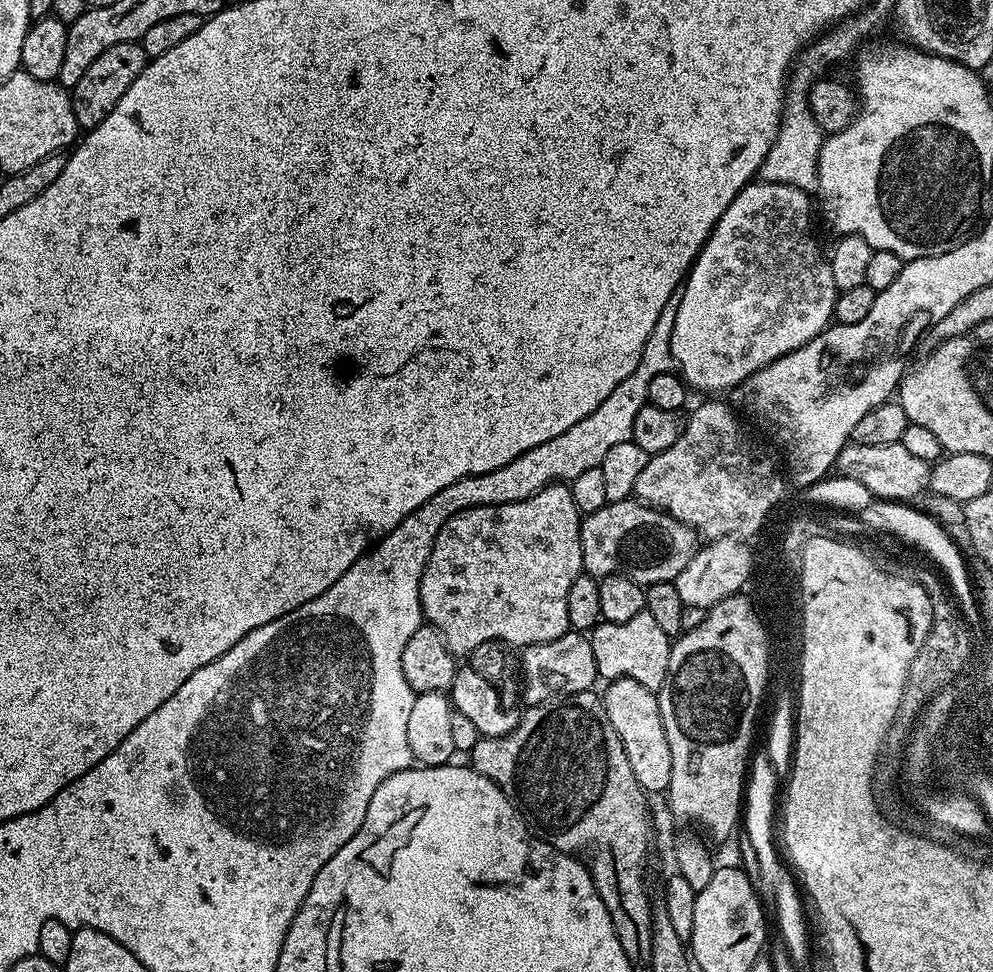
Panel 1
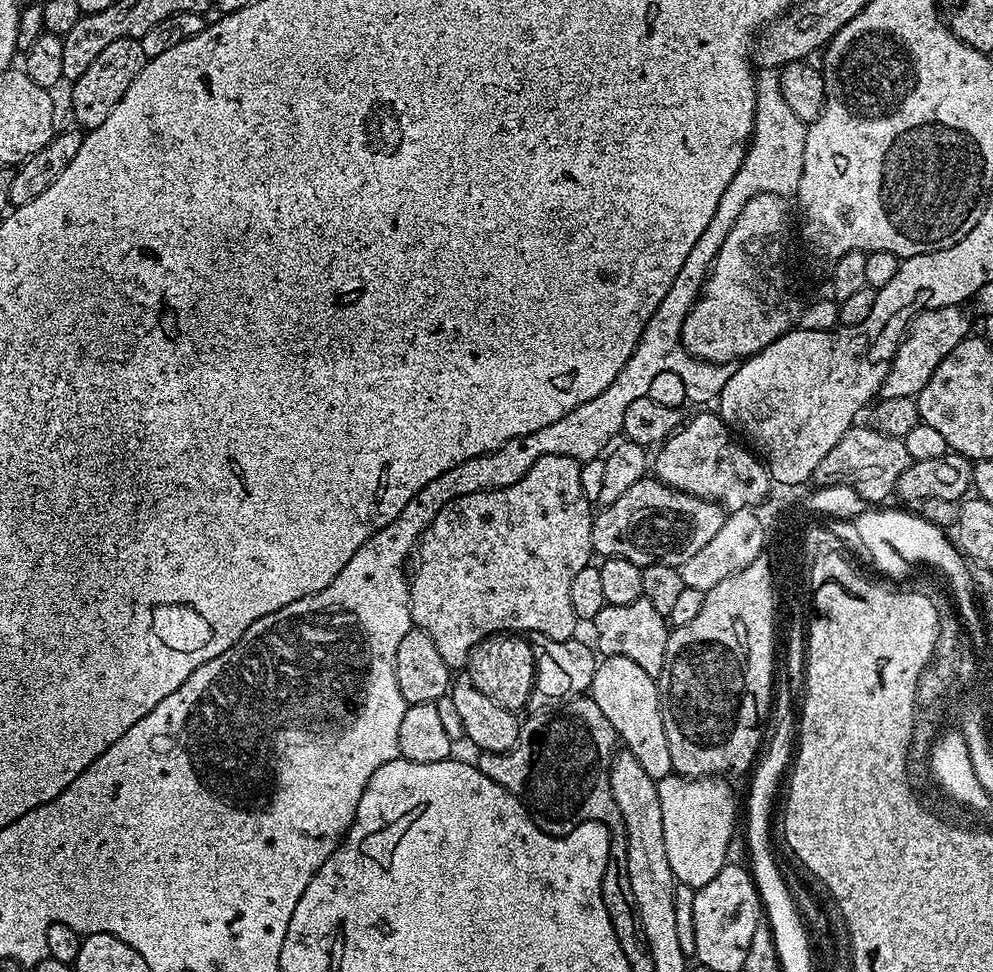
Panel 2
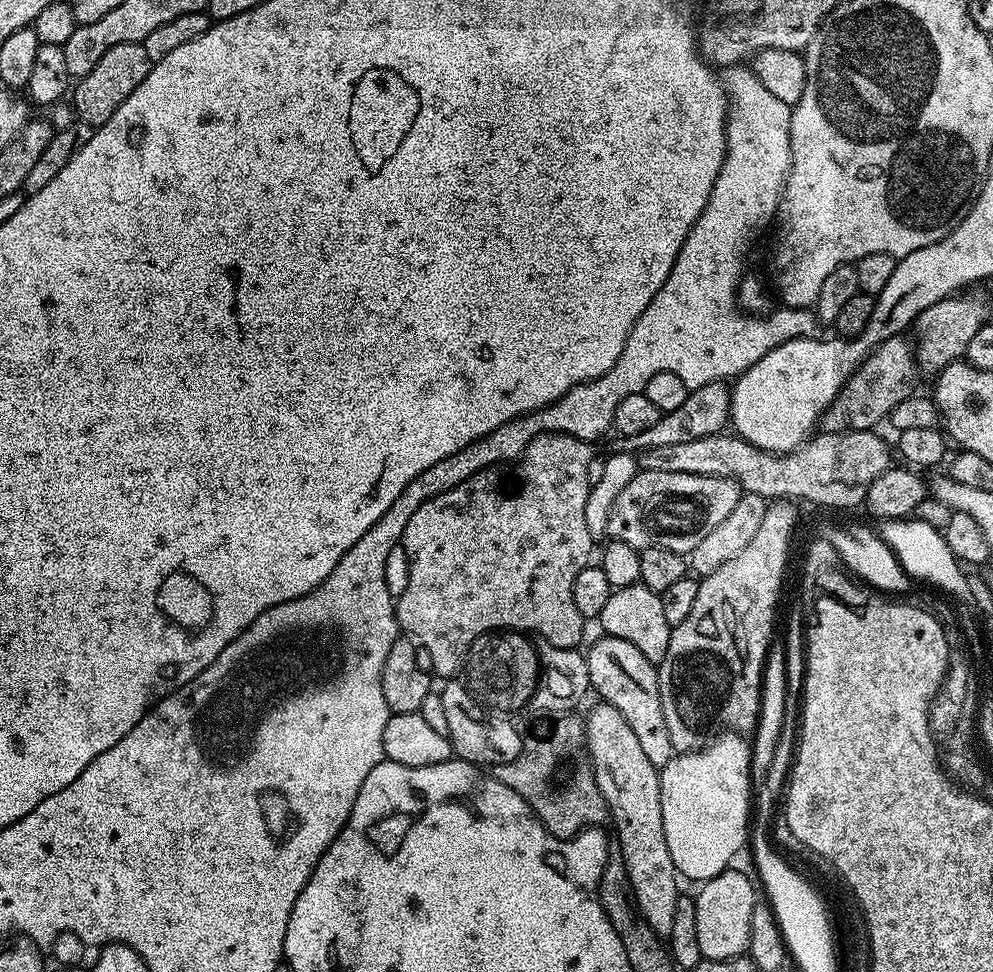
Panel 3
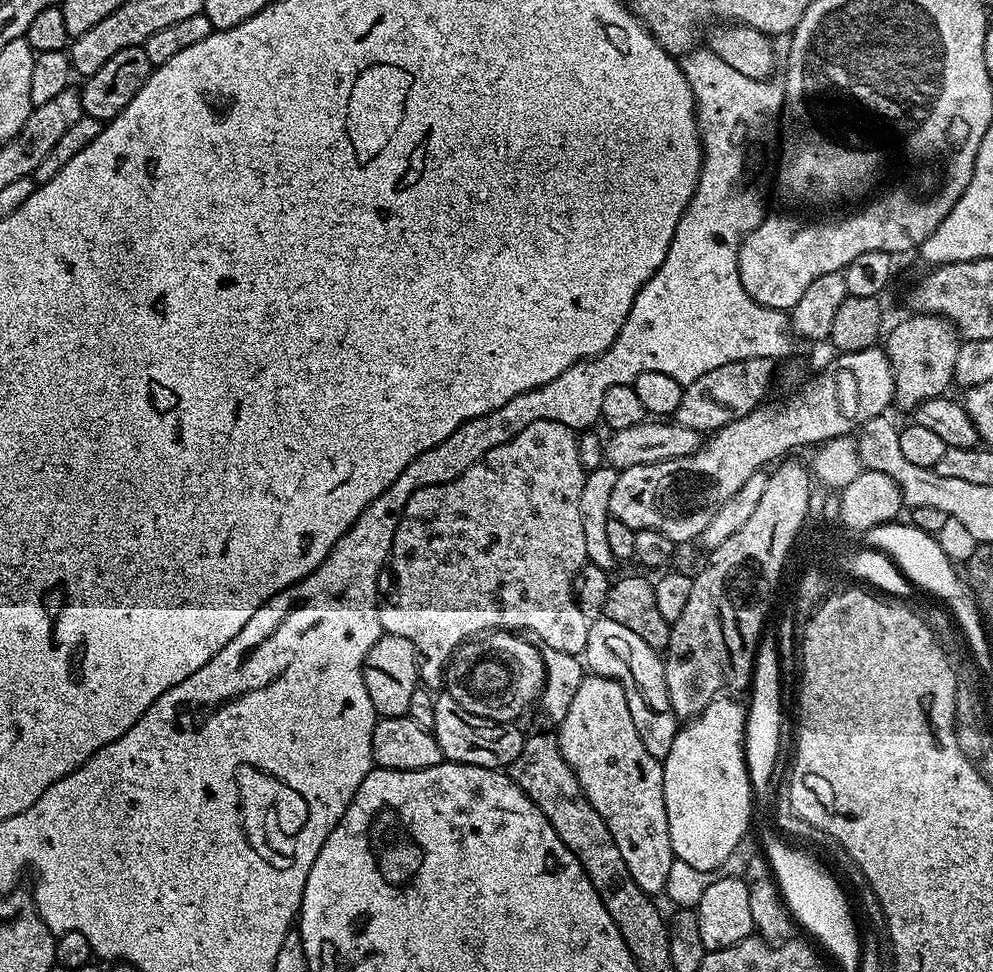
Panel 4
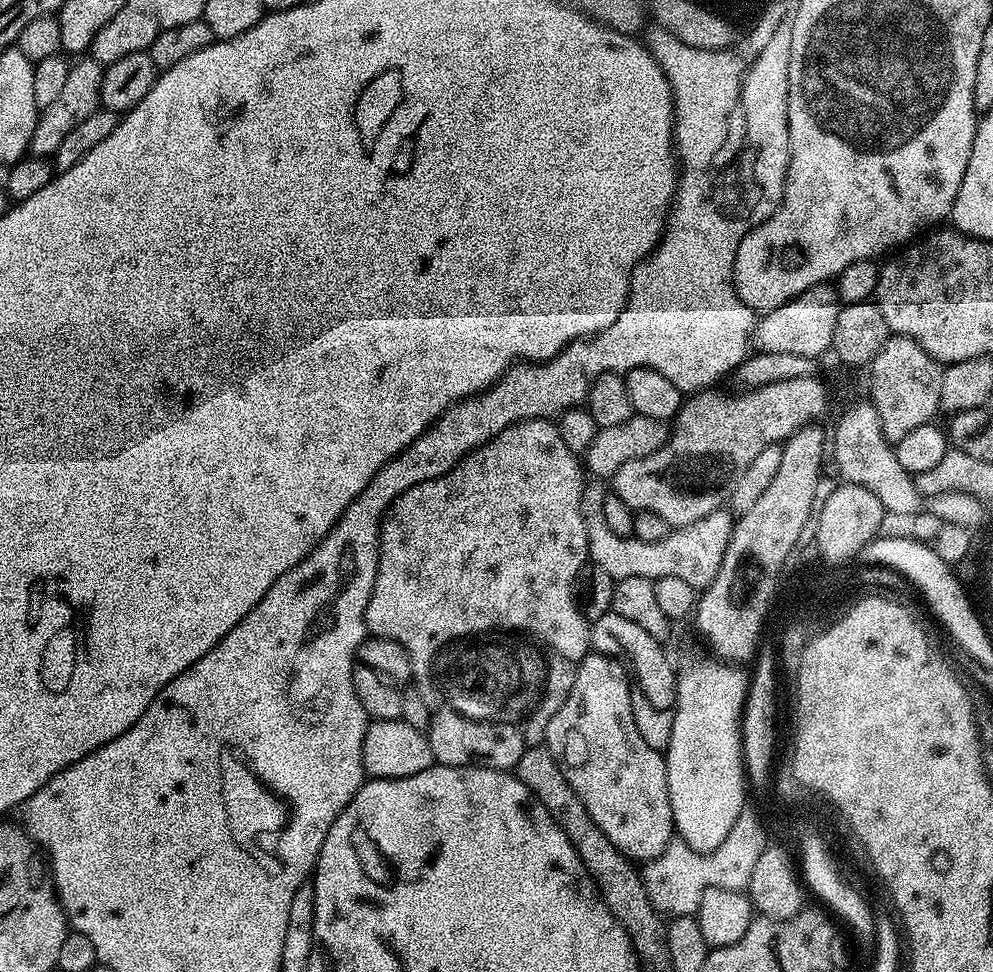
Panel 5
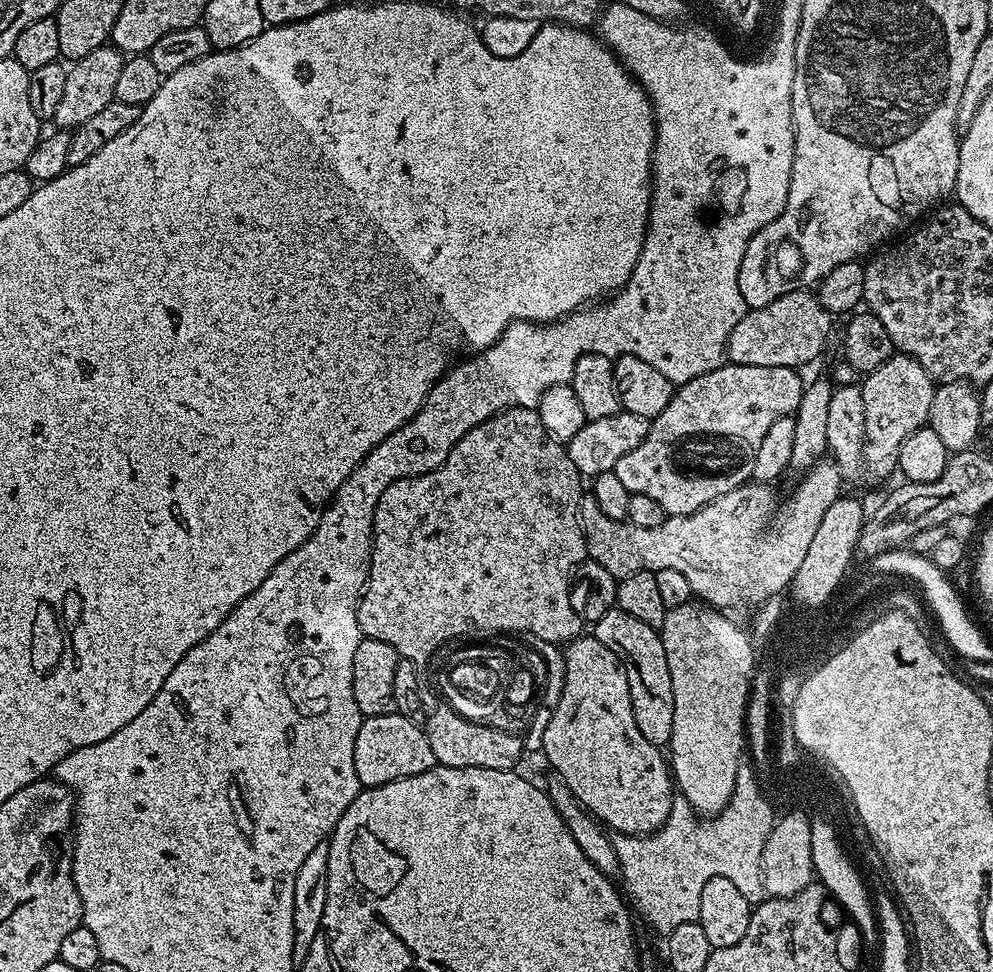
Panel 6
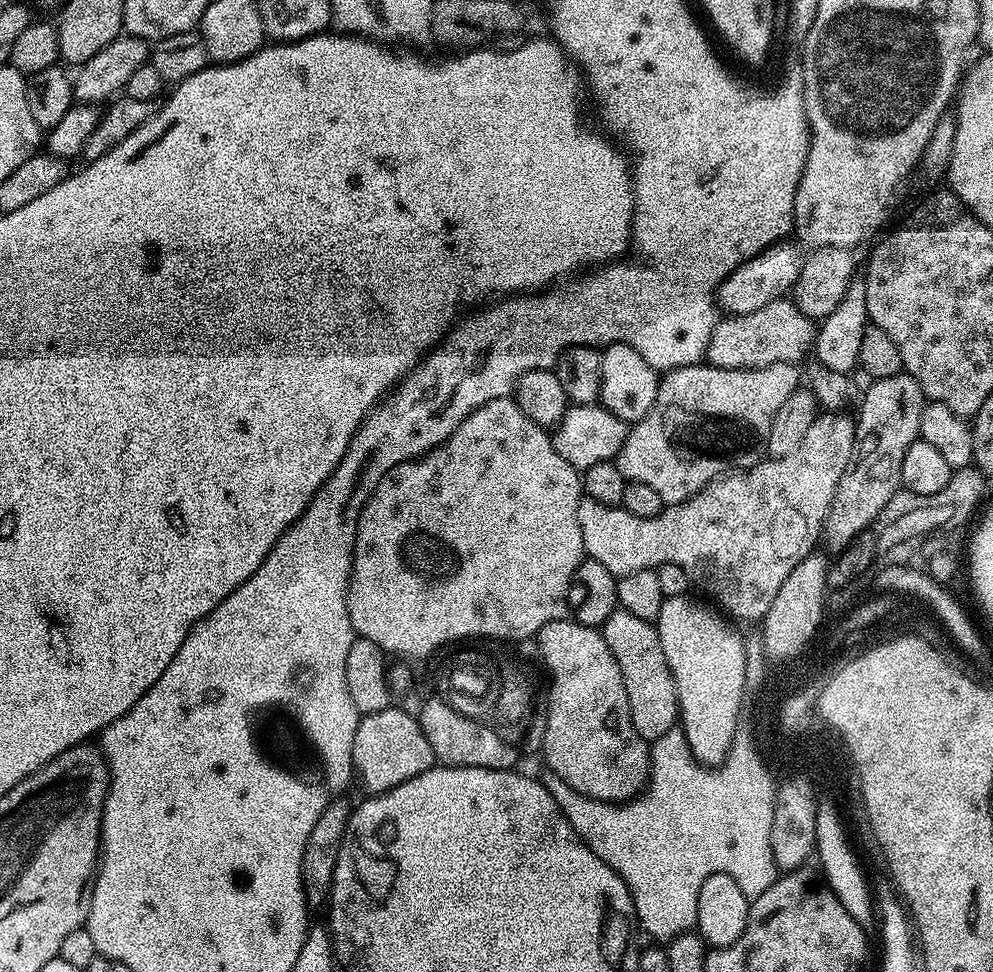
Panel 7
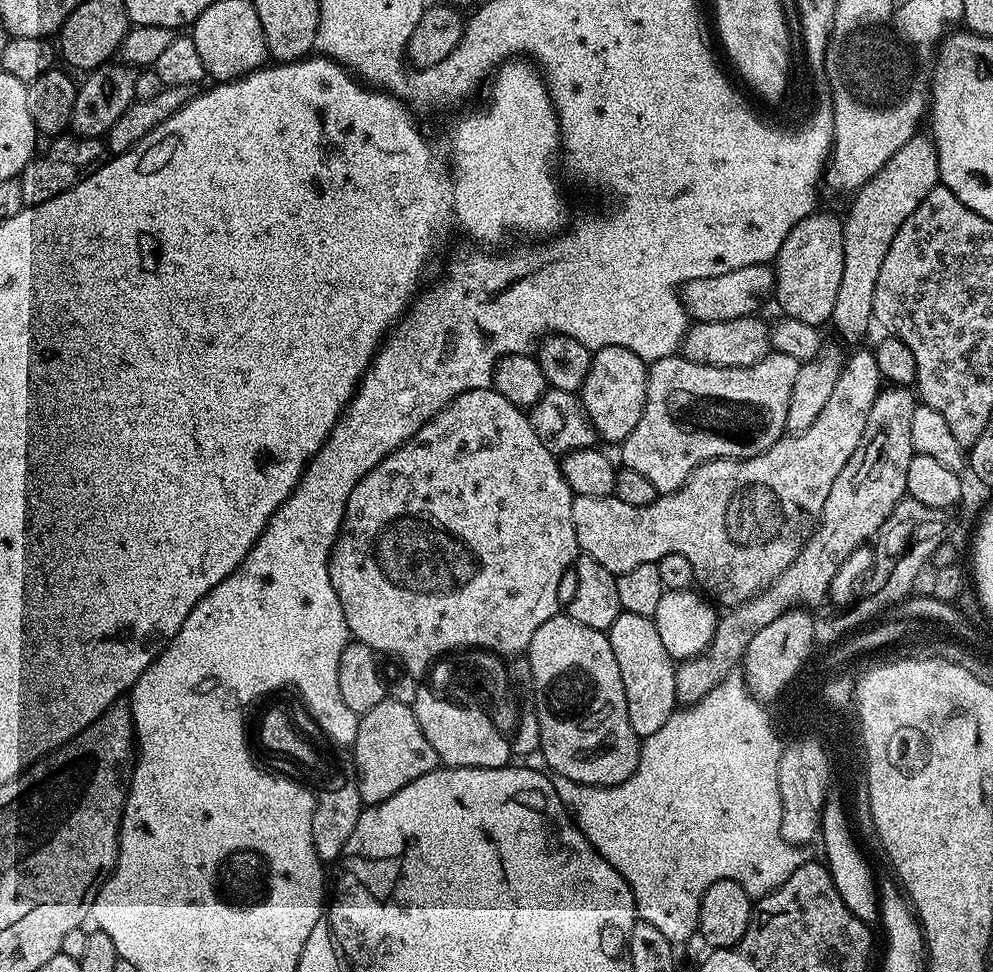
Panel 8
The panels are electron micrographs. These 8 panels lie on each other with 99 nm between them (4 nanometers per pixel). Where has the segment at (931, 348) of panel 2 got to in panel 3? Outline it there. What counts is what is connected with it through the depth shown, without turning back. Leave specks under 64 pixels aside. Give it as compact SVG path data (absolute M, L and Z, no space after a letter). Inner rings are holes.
M903 335L891 336L877 344L872 353L862 361L855 374L846 381L842 390L834 398L834 402L824 411L822 421L823 431L826 432L866 432L875 429L875 424L884 424L888 415L902 402L902 398L913 395L917 391L916 376L918 369L916 367L916 354L911 343L904 341Z

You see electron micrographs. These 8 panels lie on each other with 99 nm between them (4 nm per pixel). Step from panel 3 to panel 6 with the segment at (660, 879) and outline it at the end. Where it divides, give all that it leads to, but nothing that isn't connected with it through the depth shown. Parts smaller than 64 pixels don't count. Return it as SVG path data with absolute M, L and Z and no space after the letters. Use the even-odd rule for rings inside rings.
M581 634L569 640L563 652L564 685L552 708L550 726L546 726L542 756L556 771L553 773L570 786L577 802L588 809L605 829L625 836L656 832L672 809L674 781L665 753L646 742L646 738L642 738L642 730L638 730L634 722L630 686L620 659L592 634Z

